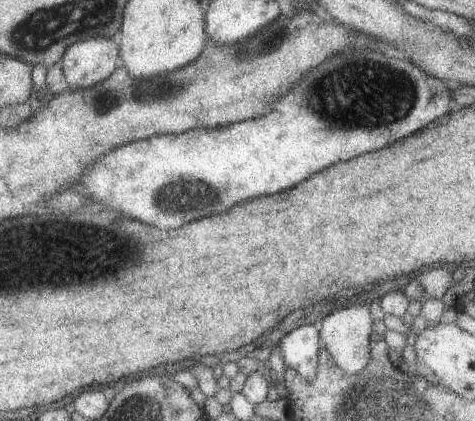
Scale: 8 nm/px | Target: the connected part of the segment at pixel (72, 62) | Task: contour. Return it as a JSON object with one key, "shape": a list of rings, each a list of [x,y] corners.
{"shape":[[[93,38],[74,44],[62,60],[73,88],[91,88],[123,66],[122,47],[115,38]]]}

